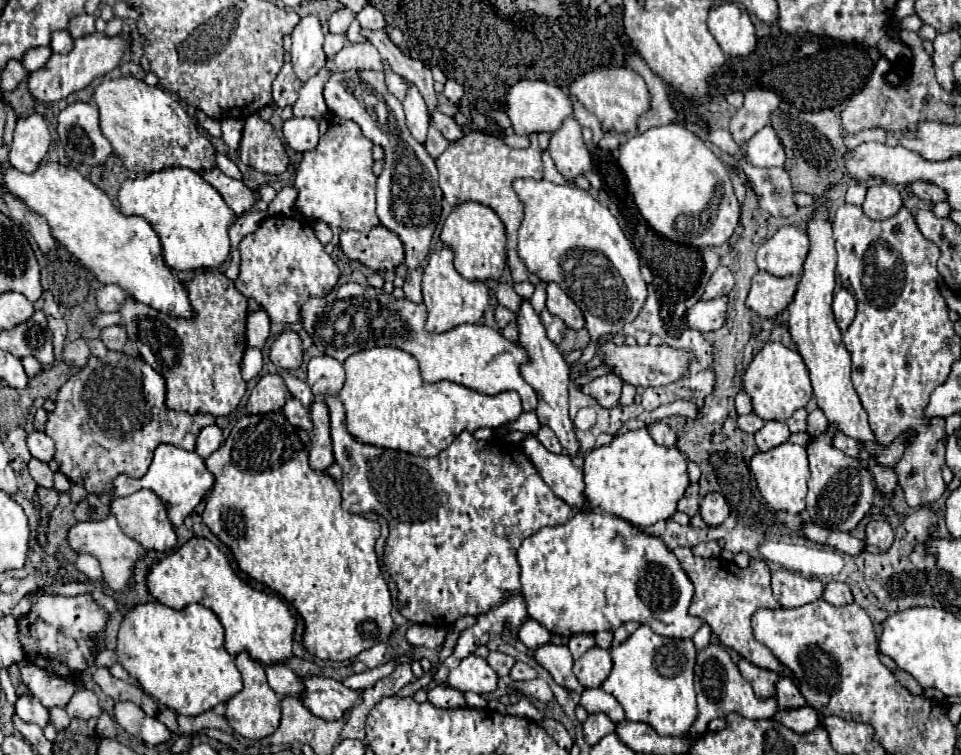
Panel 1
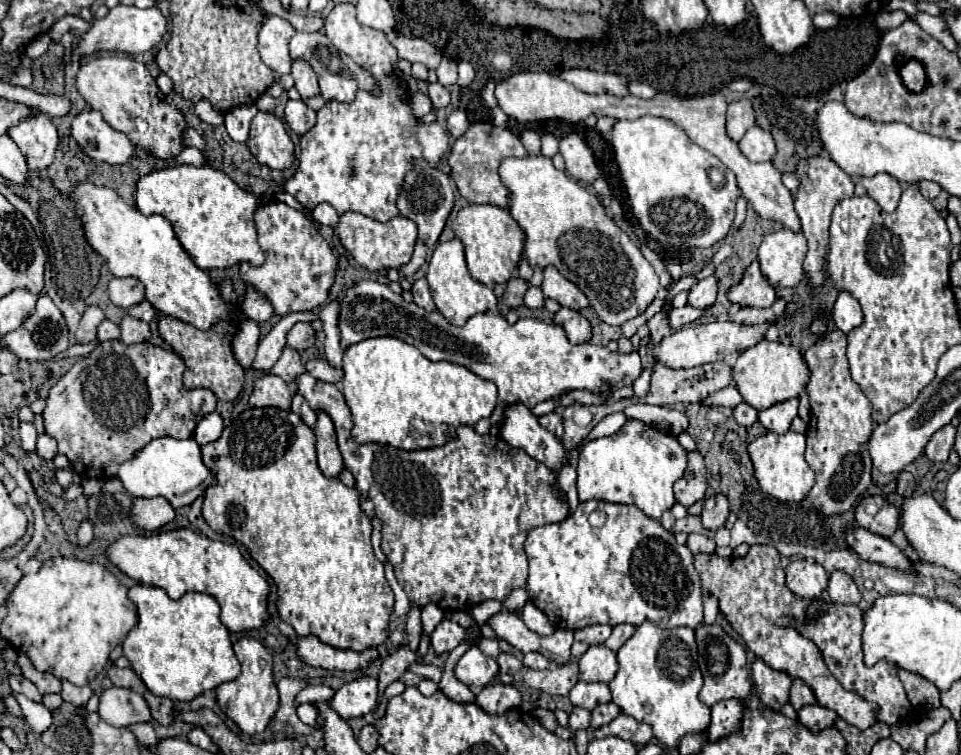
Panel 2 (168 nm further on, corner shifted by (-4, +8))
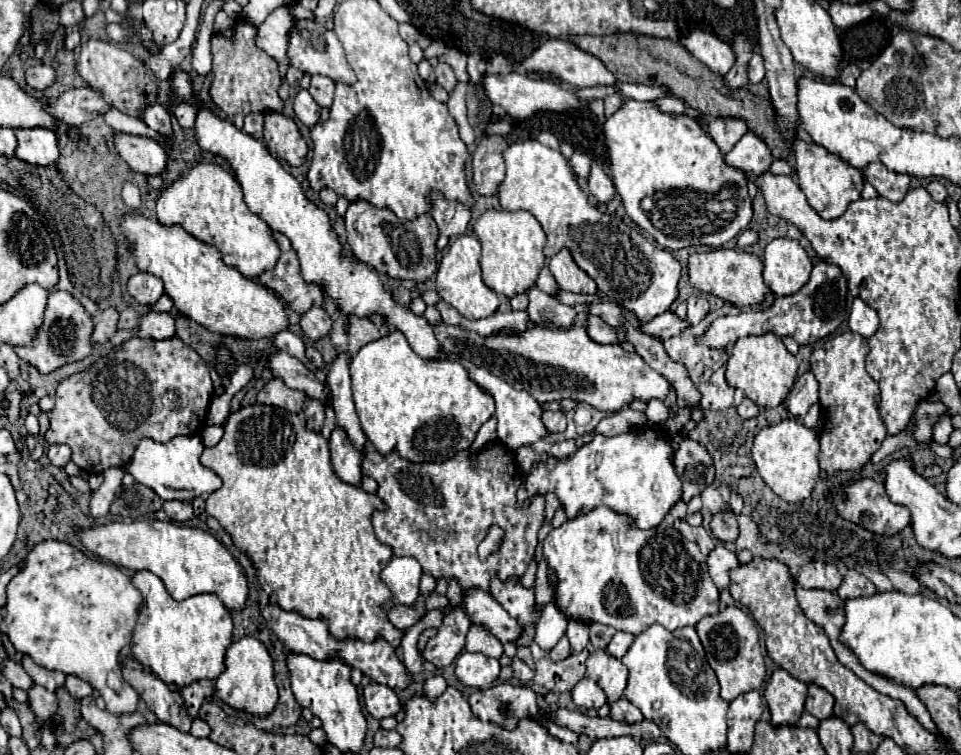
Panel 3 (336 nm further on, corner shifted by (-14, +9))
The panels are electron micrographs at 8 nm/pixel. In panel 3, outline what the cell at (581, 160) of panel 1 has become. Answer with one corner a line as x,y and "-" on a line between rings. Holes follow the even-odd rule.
596,163
592,165
592,173
588,177
588,187
590,187
590,193
600,201
600,203
608,203
610,199
614,199
616,195
616,189
614,189
614,183
612,179
604,173
602,167
598,167

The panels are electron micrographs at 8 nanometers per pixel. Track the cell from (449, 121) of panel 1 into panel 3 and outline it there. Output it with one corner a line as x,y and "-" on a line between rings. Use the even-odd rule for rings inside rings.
438,61
438,65
434,67
434,73
436,73
436,83
442,85
446,91
452,91
454,85
458,83
456,77
454,77
452,67
448,63
444,63
444,61

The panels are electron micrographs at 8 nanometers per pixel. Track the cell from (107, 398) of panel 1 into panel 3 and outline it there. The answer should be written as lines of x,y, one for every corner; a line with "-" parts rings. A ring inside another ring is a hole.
134,337
114,347
106,357
96,361
90,369
64,379
56,389
56,405
48,411
50,429
44,433
48,445
64,443
72,449
72,461
86,473
102,473
108,467
124,467
140,439
150,437
166,443
176,435
196,435
206,425
206,413
212,399
212,379
208,365
178,337
170,339
140,339

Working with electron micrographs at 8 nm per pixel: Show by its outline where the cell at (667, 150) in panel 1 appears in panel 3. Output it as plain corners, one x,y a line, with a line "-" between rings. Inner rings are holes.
626,99
626,101
622,103
622,107
620,107
614,115
610,115
610,117
606,119
606,123
604,123
604,137
606,137
606,149
608,149
606,157
608,157
608,161
610,161
610,177
612,177
612,181
614,181
614,187
616,187
616,191
618,191
618,195
622,197
622,203
624,203
624,207
626,207
628,217
630,217
640,229
644,229
648,235
652,235
654,241
656,241
660,247
664,247
664,249
668,249
668,251
682,249
682,247
690,247
690,245
708,245
708,247
718,249
718,247
722,247
726,241
730,241
732,237
736,237
740,231
744,231
744,229
748,227
748,223
750,223
750,219
752,219
752,201
750,201
750,197
748,197
748,187
746,187
746,185
748,185
748,179
746,179
746,175
742,175
742,171
738,171
738,169
734,169
734,167
730,167
730,165
724,163
718,145
710,139
710,135
702,129
702,125
700,125
696,119
692,119
692,117
688,117
688,115
676,115
676,117
672,117
670,113
660,111
660,107
658,107
654,101
652,101
652,103
650,103
650,101
640,103
640,101
634,101
634,99

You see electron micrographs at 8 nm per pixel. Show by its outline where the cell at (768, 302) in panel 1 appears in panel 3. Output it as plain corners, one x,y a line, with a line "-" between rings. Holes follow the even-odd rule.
712,249
706,253
692,253
688,257
688,281
694,289
720,297
738,307
760,303
768,293
768,287
762,279
762,261
752,253
736,249

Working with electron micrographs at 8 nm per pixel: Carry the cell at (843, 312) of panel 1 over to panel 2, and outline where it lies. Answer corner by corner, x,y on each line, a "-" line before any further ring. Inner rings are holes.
840,292
836,298
836,304
832,308
832,320
838,330
848,334
852,328
862,324
862,310
858,300
850,292

